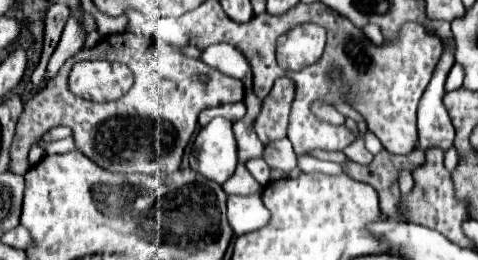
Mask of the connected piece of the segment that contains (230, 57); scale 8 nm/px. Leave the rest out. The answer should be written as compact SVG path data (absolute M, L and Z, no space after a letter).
M229 44L207 46L207 50L203 50L201 60L223 74L239 78L245 84L251 82L251 66L249 66L247 58L243 56L243 52L239 52L237 48L233 48Z

